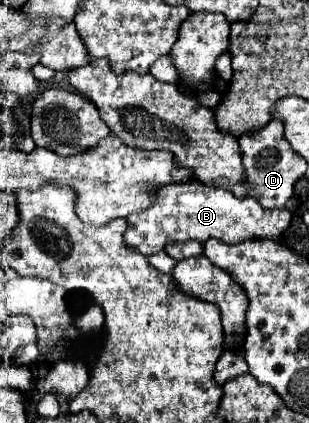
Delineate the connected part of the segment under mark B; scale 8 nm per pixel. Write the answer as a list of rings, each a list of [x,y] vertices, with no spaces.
[[[200,181],[172,183],[172,187],[160,187],[156,191],[156,203],[148,211],[134,213],[128,217],[128,229],[124,239],[130,247],[136,247],[142,255],[162,251],[166,243],[176,241],[200,241],[206,243],[210,237],[224,243],[240,243],[246,239],[272,239],[282,241],[282,233],[290,225],[292,213],[286,209],[264,209],[256,199],[234,197],[232,191],[220,187],[208,187]]]

